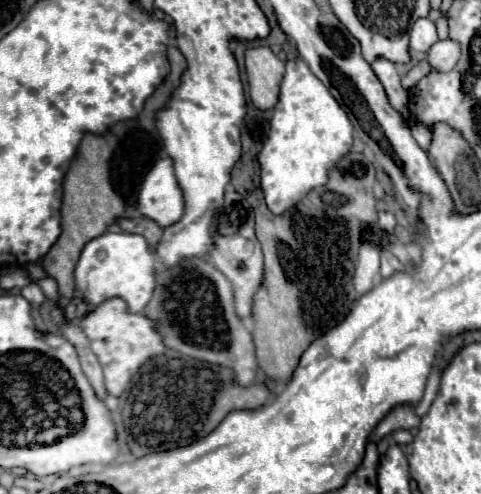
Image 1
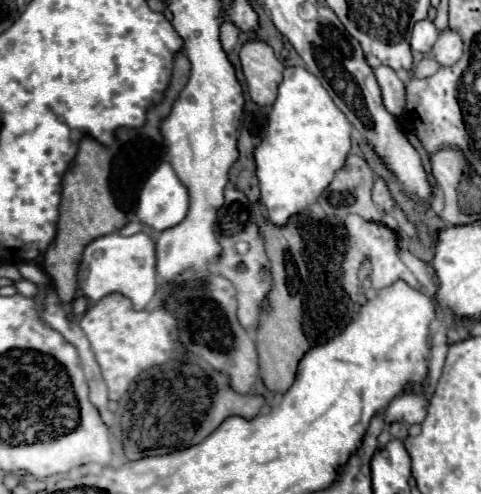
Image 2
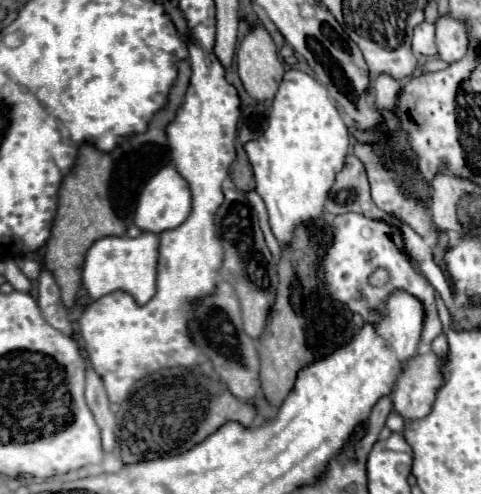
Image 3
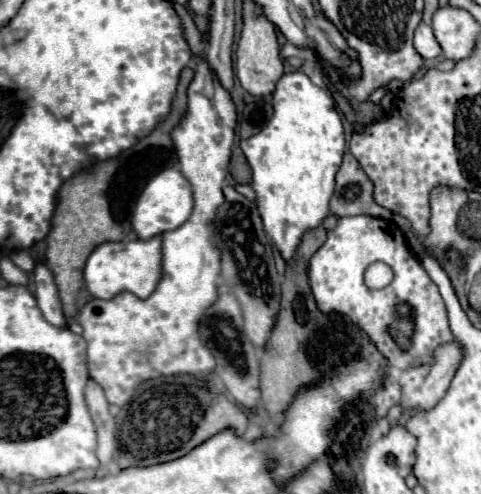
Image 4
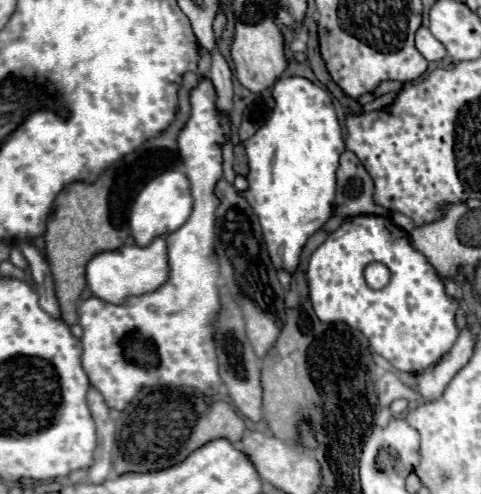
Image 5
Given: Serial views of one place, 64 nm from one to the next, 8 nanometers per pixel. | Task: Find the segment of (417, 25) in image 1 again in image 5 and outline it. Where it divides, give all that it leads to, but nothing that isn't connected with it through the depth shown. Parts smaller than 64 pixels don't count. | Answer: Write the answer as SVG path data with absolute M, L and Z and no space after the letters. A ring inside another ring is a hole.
M424 26L416 32L416 48L420 50L420 54L428 62L442 62L448 56L444 44L440 40L436 40L432 36L432 32L428 28L424 28Z

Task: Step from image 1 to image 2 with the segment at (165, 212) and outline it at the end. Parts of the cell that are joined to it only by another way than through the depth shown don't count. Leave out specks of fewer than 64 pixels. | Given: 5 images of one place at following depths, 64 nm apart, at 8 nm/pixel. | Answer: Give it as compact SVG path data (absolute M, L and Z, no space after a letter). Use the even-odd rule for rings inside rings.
M162 162L146 180L140 202L138 220L156 232L172 228L188 214L188 190L180 184L174 168Z

